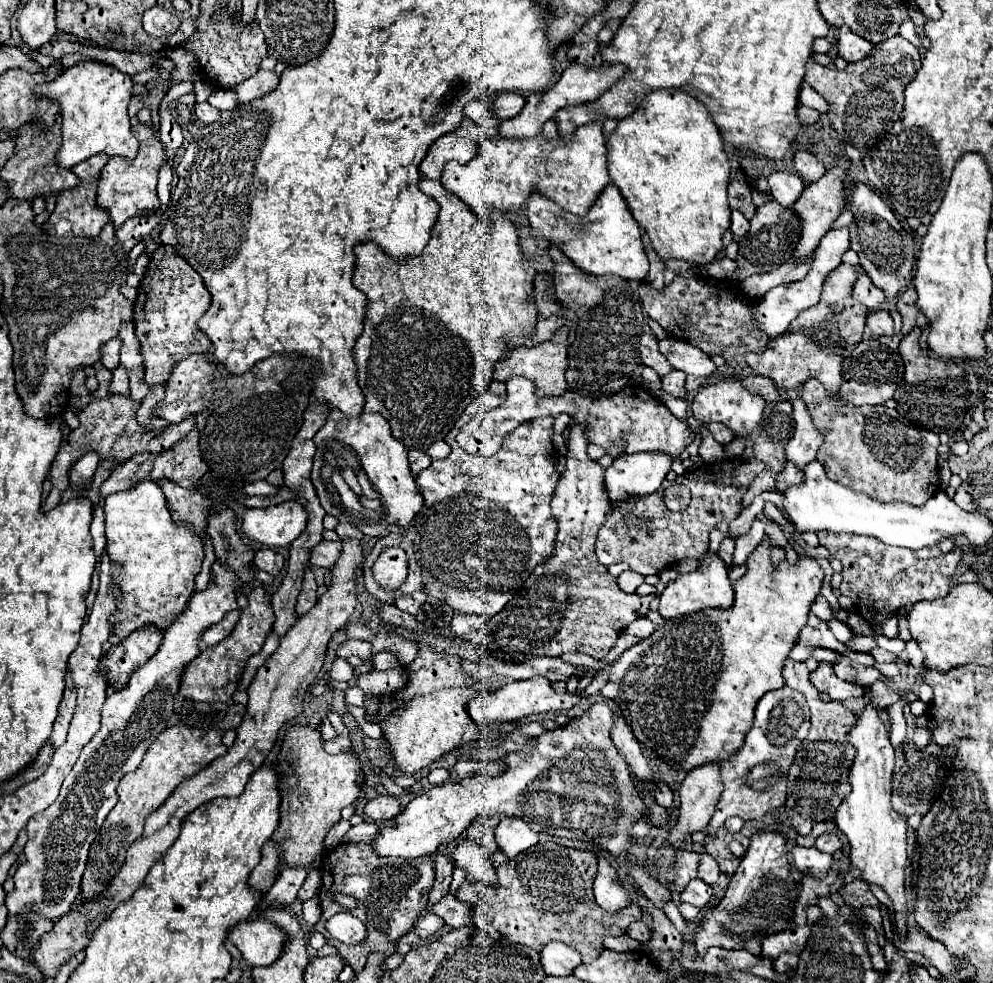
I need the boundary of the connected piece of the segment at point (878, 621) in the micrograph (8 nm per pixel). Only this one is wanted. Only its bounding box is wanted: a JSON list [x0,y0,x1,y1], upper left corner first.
[818,531,962,635]

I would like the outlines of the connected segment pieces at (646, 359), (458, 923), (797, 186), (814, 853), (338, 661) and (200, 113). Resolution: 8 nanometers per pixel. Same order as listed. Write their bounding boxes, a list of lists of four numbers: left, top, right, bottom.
[[640,333,674,377],[432,895,470,927],[768,171,804,207],[792,847,834,879],[330,657,354,681],[194,103,220,123]]

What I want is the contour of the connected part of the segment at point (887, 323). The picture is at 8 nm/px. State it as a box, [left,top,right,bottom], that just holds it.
[866,311,894,335]

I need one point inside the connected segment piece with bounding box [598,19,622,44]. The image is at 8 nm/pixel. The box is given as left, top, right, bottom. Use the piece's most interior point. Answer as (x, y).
(606, 34)

